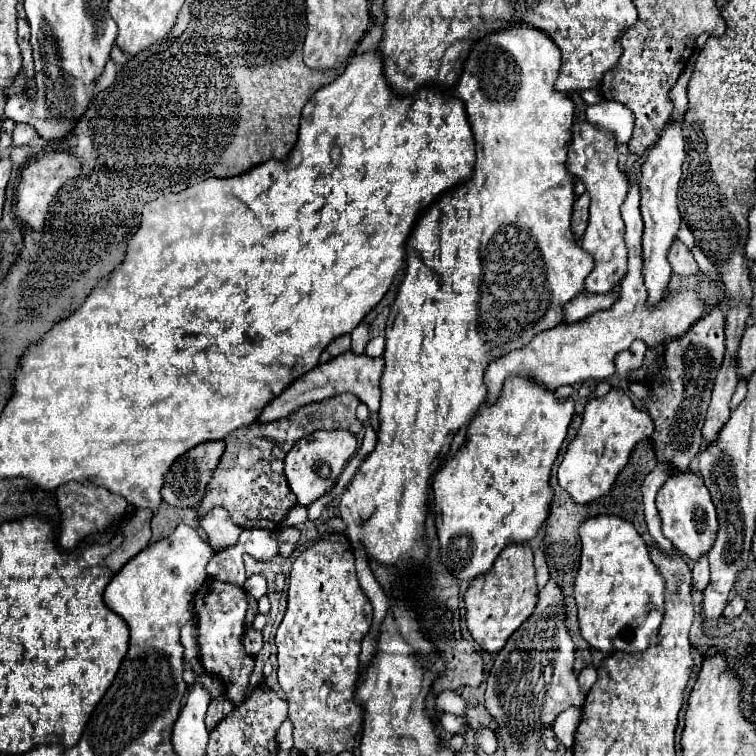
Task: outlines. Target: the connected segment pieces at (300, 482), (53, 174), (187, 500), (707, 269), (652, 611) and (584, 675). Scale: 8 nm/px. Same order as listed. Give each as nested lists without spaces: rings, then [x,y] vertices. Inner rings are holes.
[[[337,429],[337,431],[315,431],[301,439],[285,457],[285,477],[289,481],[291,491],[297,495],[299,505],[309,507],[315,499],[329,493],[343,471],[345,463],[357,449],[357,439],[353,433]]]
[[[53,151],[53,153],[43,155],[35,163],[29,163],[23,169],[23,175],[21,175],[21,181],[17,187],[17,205],[15,207],[17,207],[19,221],[25,223],[29,229],[35,229],[35,231],[41,229],[43,219],[47,215],[47,209],[49,209],[49,203],[53,201],[53,197],[57,195],[61,185],[65,181],[69,181],[71,177],[77,177],[79,173],[81,173],[79,161],[73,155],[69,155],[67,151]]]
[[[205,441],[183,453],[171,465],[161,489],[163,501],[173,507],[195,507],[223,455],[221,441]]]
[[[693,247],[693,257],[695,257],[695,261],[697,261],[697,265],[699,265],[699,269],[703,271],[703,273],[707,273],[709,275],[709,279],[711,281],[717,281],[717,271],[715,271],[715,267],[713,267],[713,263],[703,255],[703,251],[699,249],[699,247]]]
[[[599,515],[587,519],[579,527],[581,537],[581,563],[575,577],[575,601],[579,609],[579,627],[583,639],[597,651],[613,653],[613,651],[631,651],[641,653],[651,643],[657,641],[659,625],[663,619],[663,591],[665,581],[657,571],[655,563],[649,555],[649,545],[637,533],[637,529],[615,515]]]
[[[593,665],[585,667],[585,669],[579,673],[579,685],[581,685],[585,691],[591,689],[591,685],[595,683],[595,679],[597,679],[597,673],[595,673],[595,667],[593,667]]]

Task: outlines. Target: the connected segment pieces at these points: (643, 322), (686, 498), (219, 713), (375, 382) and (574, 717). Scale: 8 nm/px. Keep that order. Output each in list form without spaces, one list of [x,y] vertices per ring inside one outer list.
[[[631,185],[631,191],[621,205],[621,215],[627,227],[625,243],[629,247],[629,271],[621,283],[619,301],[609,307],[607,311],[597,311],[579,323],[557,325],[551,331],[539,333],[527,347],[507,353],[501,359],[491,361],[485,373],[487,383],[487,401],[495,401],[501,393],[505,377],[517,373],[535,377],[547,389],[557,389],[561,385],[573,385],[587,379],[605,379],[615,373],[615,357],[617,353],[629,349],[635,339],[641,339],[647,347],[659,347],[667,339],[681,339],[699,319],[707,315],[705,295],[699,291],[679,291],[679,293],[665,293],[663,299],[657,303],[659,307],[647,307],[647,289],[643,283],[643,219],[639,211],[639,185]]]
[[[691,471],[687,473],[673,473],[665,481],[665,485],[657,493],[657,511],[661,517],[663,535],[689,559],[703,557],[717,535],[717,513],[711,501],[711,495],[703,483],[703,479]]]
[[[223,695],[213,697],[211,703],[209,703],[209,709],[207,709],[207,719],[205,719],[207,729],[213,731],[213,727],[215,727],[223,717],[227,717],[231,711],[233,711],[233,705],[231,705]]]
[[[351,351],[339,355],[339,357],[333,357],[331,361],[327,363],[321,363],[317,365],[313,371],[305,373],[303,377],[299,377],[291,387],[285,389],[283,395],[275,397],[273,403],[269,403],[259,421],[261,423],[269,423],[269,421],[275,421],[275,419],[281,419],[285,415],[289,415],[291,411],[307,405],[307,403],[313,403],[313,401],[321,401],[321,399],[329,399],[333,395],[339,395],[339,393],[353,393],[359,397],[359,401],[363,401],[371,413],[377,413],[379,409],[379,401],[381,401],[381,389],[379,389],[379,377],[383,373],[383,359],[373,359],[373,357],[367,357],[367,355],[353,355]]]
[[[569,707],[569,709],[563,711],[563,713],[555,719],[555,723],[553,723],[553,731],[555,731],[557,739],[559,739],[567,749],[573,747],[573,735],[575,735],[575,731],[577,731],[579,719],[581,719],[581,709]]]

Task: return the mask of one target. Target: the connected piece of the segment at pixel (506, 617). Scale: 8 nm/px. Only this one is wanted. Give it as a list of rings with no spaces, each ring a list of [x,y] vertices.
[[[527,543],[507,545],[501,555],[495,559],[491,571],[473,579],[465,591],[465,609],[467,609],[467,627],[473,639],[487,651],[497,653],[503,649],[505,641],[521,623],[531,615],[537,603],[537,583],[533,567],[533,551]]]

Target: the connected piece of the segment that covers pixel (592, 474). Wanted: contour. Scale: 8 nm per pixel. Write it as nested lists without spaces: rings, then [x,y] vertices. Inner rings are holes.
[[[611,389],[605,397],[595,397],[583,411],[583,423],[577,437],[569,443],[567,453],[557,469],[559,485],[569,491],[575,503],[589,503],[611,491],[617,475],[629,461],[633,447],[653,433],[653,419],[649,413],[637,409],[633,401],[621,391]]]

